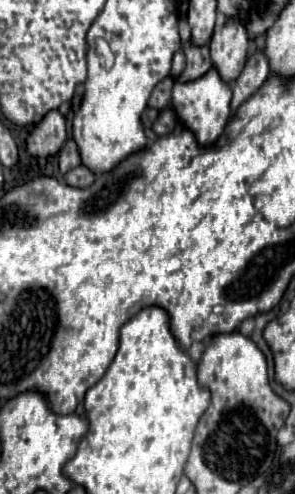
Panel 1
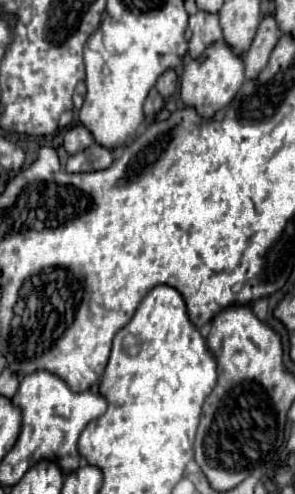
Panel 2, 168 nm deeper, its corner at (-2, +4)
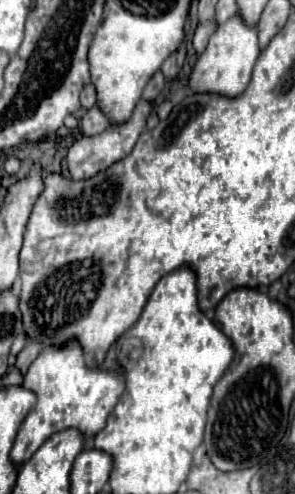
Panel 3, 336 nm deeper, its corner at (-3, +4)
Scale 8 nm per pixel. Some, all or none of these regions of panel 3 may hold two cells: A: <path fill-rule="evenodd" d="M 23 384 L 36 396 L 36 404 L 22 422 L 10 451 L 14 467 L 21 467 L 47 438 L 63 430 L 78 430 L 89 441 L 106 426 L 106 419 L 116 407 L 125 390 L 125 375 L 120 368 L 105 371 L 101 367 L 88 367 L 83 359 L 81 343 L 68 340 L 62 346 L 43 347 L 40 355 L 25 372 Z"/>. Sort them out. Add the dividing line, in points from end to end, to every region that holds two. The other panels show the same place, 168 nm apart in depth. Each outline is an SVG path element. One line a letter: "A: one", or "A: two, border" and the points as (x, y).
A: one

